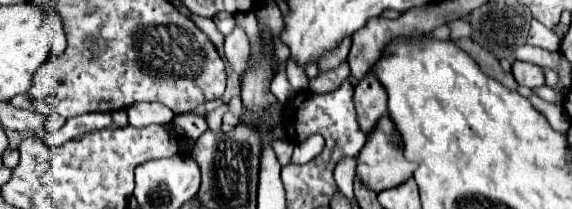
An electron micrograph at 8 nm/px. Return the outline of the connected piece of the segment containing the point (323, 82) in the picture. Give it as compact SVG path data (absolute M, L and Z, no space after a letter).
M347 59L336 69L318 75L309 81L309 90L312 93L328 93L334 91L350 76L350 68Z

